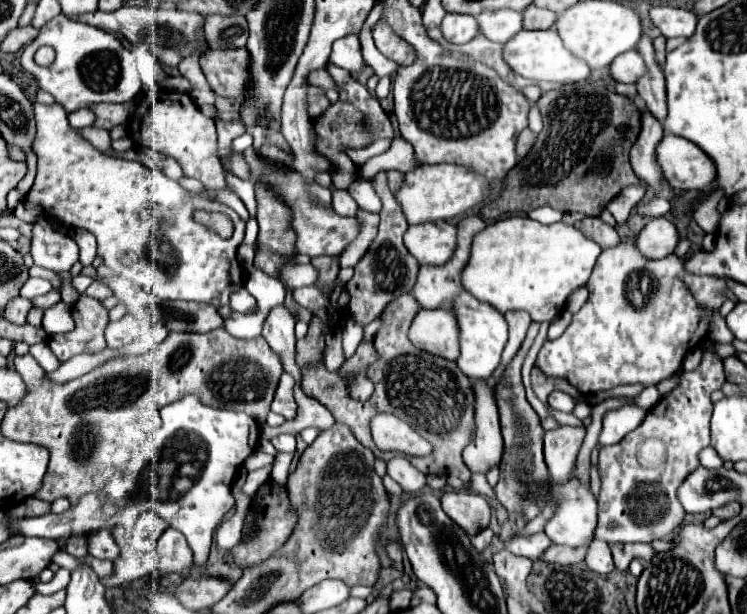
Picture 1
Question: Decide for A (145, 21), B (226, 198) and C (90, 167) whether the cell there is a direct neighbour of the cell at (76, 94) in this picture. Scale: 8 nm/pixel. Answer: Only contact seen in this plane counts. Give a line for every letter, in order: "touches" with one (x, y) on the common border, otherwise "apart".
A: touches (96, 27)
B: apart
C: touches (61, 105)

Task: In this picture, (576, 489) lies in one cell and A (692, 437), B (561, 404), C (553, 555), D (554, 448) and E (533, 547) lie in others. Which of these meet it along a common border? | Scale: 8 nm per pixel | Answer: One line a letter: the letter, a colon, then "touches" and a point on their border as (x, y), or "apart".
A: touches (596, 518)
B: apart
C: touches (569, 546)
D: touches (561, 484)
E: touches (547, 536)

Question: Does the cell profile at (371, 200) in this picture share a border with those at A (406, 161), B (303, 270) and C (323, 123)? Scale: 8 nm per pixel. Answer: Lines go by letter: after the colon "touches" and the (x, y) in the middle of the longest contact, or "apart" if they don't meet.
A: touches (364, 178)
B: apart
C: touches (352, 181)

